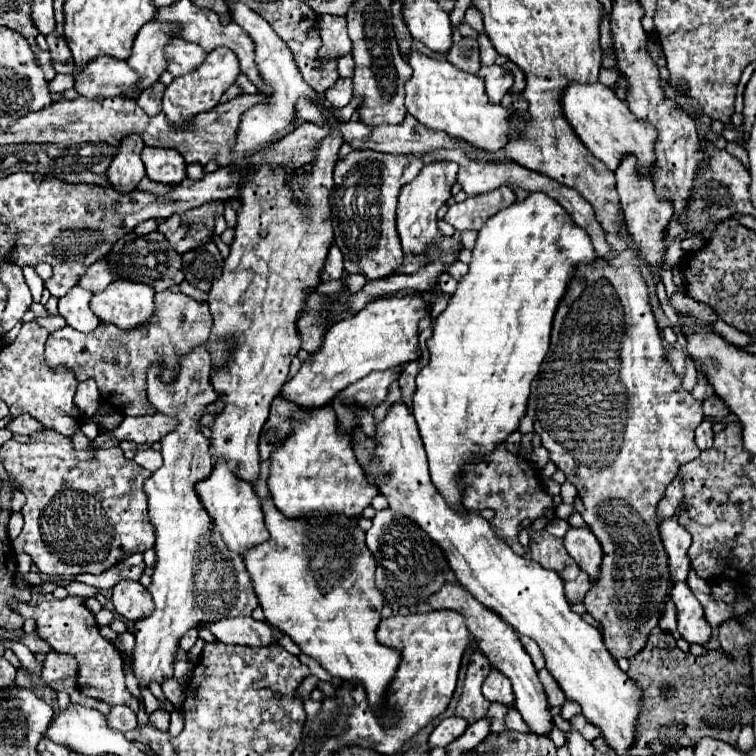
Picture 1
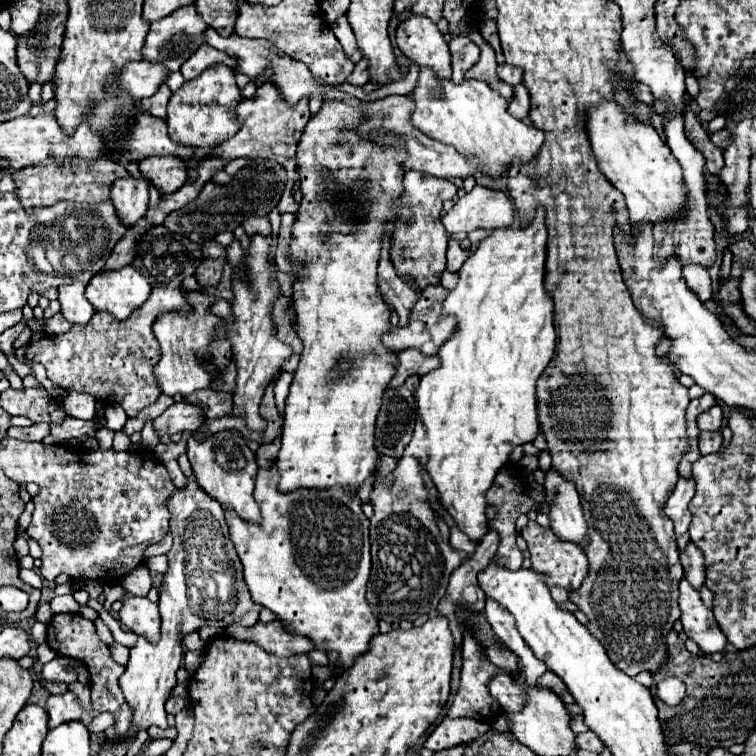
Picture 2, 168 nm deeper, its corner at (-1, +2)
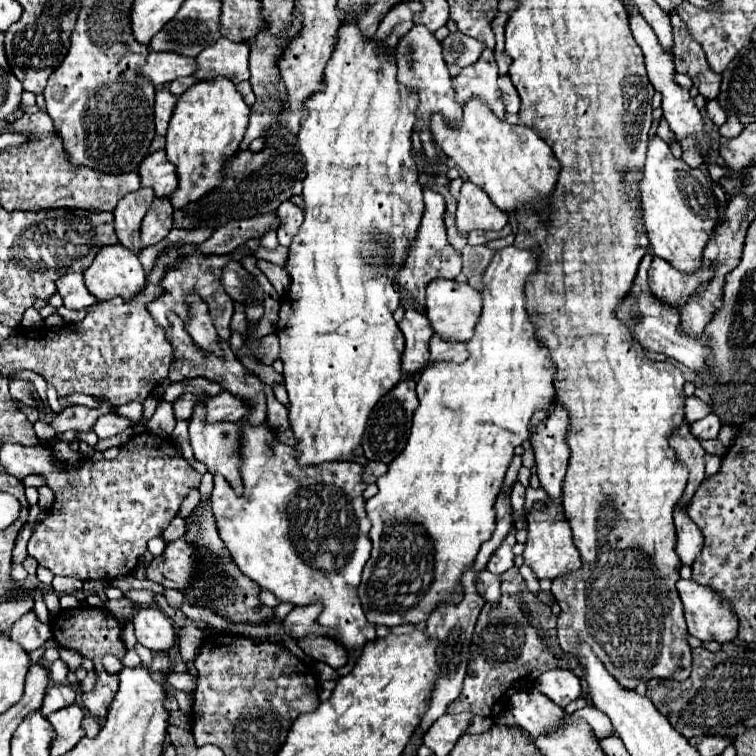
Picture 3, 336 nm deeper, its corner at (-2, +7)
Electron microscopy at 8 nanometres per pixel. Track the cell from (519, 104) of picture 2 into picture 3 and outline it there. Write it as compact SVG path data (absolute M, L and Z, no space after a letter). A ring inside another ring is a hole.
M500 76L498 78L498 86L502 90L502 100L504 100L506 112L508 114L516 114L520 110L520 96L518 96L518 90L514 88L510 76Z

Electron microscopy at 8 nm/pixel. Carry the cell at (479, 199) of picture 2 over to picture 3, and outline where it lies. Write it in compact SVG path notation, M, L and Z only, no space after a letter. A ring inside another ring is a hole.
M464 180L458 210L456 210L456 228L462 234L470 230L502 230L508 222L508 212L492 204L488 194L470 180Z

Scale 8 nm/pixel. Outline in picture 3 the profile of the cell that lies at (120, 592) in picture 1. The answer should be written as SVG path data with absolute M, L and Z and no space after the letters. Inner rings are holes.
M156 606L138 608L132 624L138 642L148 650L168 650L176 642L176 628L172 620L168 620Z

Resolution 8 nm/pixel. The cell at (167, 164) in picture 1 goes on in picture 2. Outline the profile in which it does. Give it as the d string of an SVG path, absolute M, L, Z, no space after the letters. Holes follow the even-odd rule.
M147 157L139 161L139 171L161 193L175 193L187 183L187 171L181 157Z

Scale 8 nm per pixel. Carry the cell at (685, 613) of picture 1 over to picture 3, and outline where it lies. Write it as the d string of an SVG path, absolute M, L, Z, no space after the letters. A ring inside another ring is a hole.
M678 580L676 588L680 592L688 632L692 636L702 642L716 640L720 644L732 642L736 638L738 620L730 612L726 600L694 580Z

